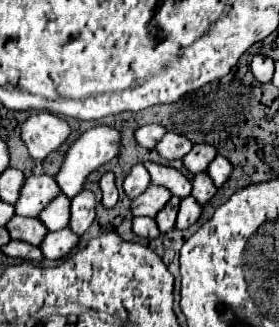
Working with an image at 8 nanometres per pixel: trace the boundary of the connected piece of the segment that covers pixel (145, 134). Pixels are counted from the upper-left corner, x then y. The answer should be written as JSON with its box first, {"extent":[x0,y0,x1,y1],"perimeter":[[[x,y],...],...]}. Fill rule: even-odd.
{"extent":[135,125,167,149],"perimeter":[[[143,125],[141,129],[135,131],[135,139],[139,145],[147,147],[147,149],[153,149],[155,143],[159,143],[159,139],[167,133],[167,129],[163,125]]]}

